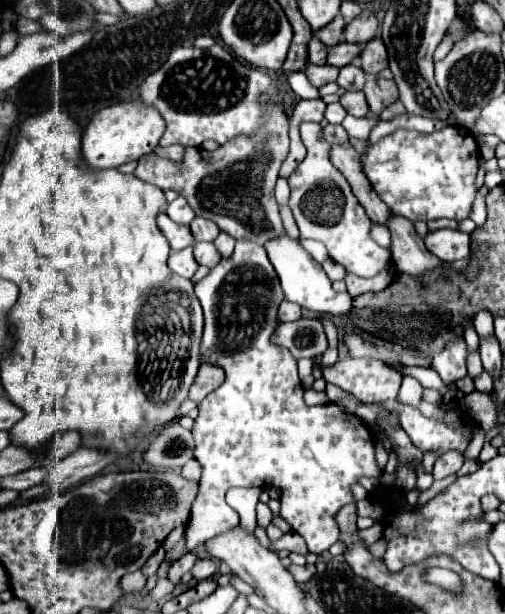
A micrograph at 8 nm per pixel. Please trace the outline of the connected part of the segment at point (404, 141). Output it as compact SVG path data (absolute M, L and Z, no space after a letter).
M445 127L435 133L419 133L409 129L397 129L391 135L381 137L377 143L369 145L367 153L361 159L363 173L367 175L373 191L389 205L395 215L401 215L413 223L417 221L431 221L431 219L455 219L463 221L469 217L473 209L473 201L477 197L475 175L479 163L479 147L475 137L465 127Z

